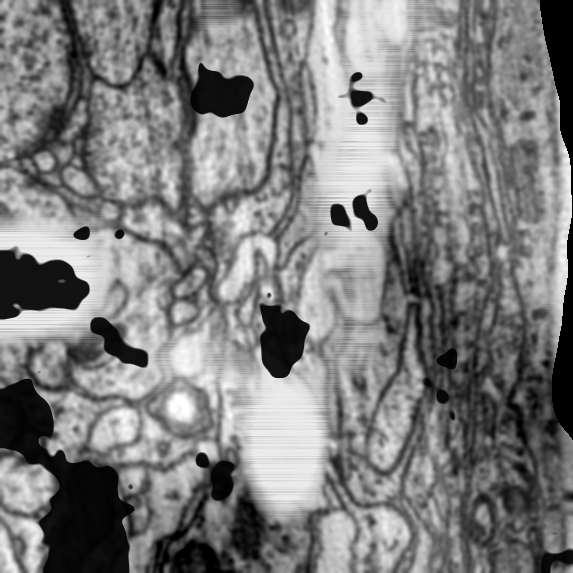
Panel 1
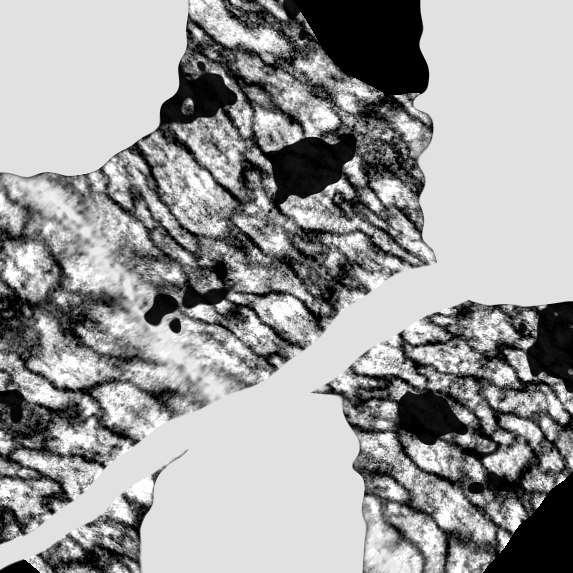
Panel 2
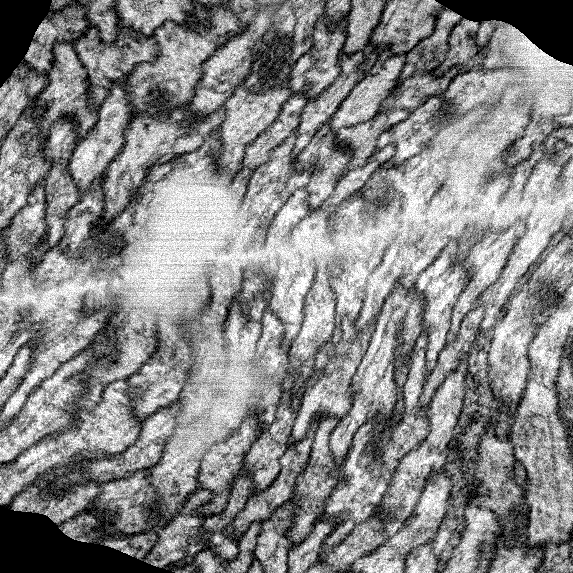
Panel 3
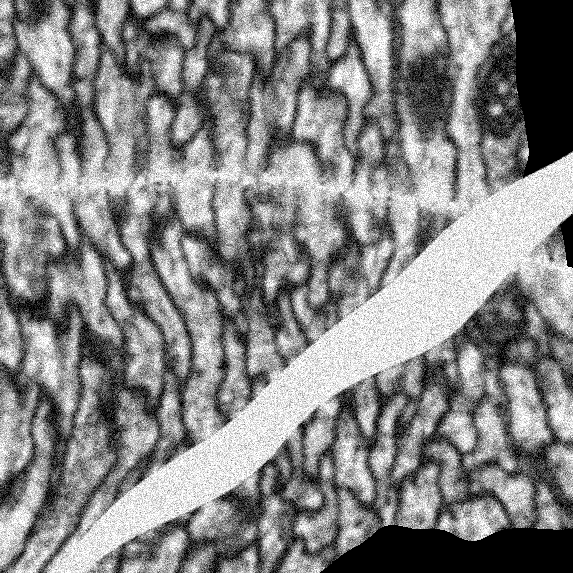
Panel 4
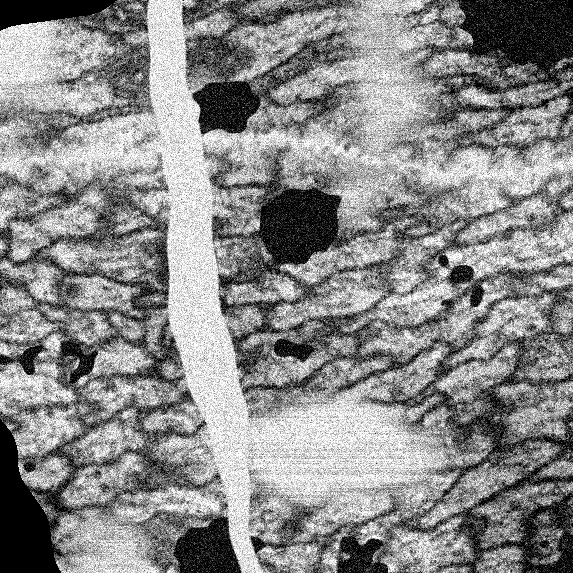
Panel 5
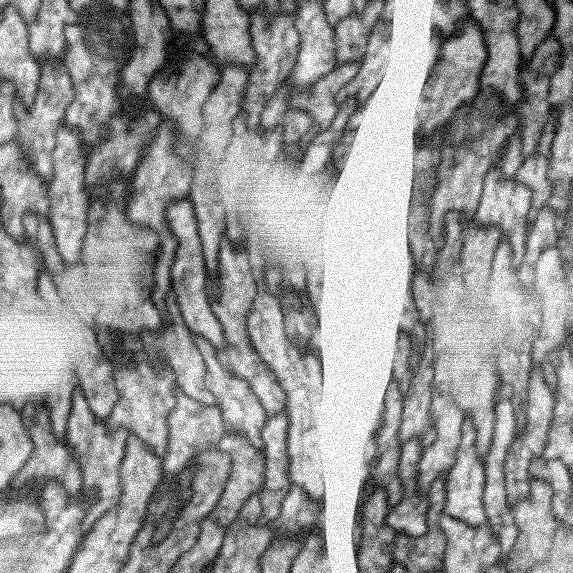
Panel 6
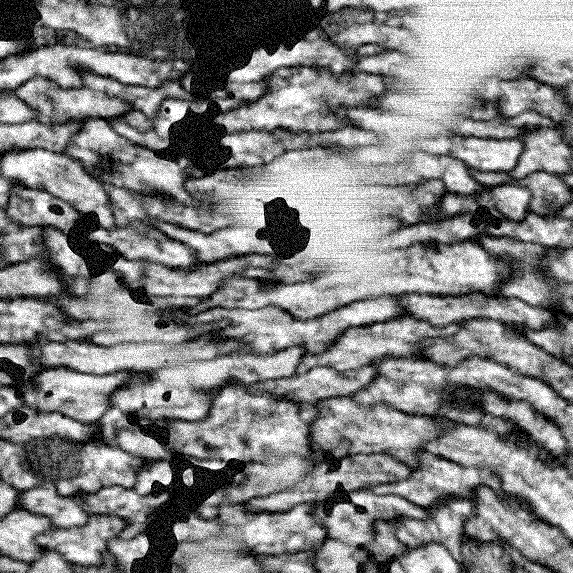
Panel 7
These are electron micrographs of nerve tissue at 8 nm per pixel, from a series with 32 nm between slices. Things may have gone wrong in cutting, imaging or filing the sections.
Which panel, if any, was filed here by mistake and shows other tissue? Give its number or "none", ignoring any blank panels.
1

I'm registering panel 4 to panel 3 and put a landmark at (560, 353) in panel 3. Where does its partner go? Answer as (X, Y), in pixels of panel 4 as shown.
(477, 124)

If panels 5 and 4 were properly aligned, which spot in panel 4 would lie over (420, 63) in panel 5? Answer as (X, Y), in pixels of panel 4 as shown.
(444, 360)

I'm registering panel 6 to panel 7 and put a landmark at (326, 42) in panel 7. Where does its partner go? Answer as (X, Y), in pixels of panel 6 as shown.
(561, 335)

